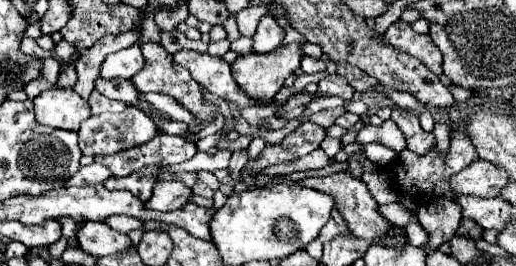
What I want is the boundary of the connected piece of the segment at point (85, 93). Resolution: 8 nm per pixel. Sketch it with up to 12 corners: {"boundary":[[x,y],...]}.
{"boundary":[[140,29],[104,35],[76,63],[74,91],[88,101],[104,59],[138,41]]}

